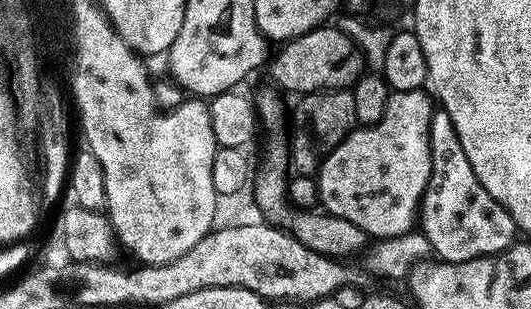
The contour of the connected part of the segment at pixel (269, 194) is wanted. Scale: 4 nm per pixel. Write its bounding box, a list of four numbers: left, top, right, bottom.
[251,87,367,258]

